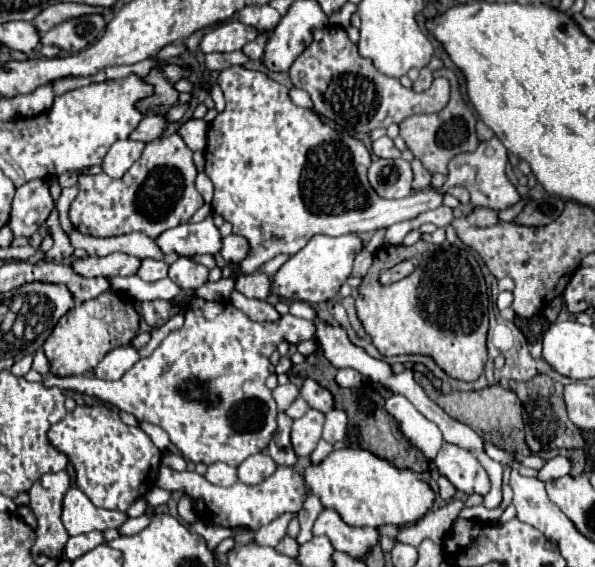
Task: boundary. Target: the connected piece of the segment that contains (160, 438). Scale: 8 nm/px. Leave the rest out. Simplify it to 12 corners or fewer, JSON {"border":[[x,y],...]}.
{"border":[[139,422],[139,428],[159,450],[167,450],[169,436],[159,426]]}

